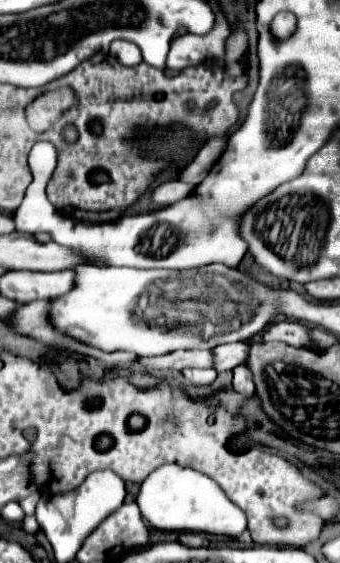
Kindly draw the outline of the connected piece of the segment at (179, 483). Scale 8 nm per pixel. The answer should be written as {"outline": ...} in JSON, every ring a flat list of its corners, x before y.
{"outline":[[163,464,153,470,139,486,137,502,141,516,157,530,181,530,181,532,205,532,237,538,247,528,247,518,241,508,237,508,221,490,221,486,193,470,179,464]]}

